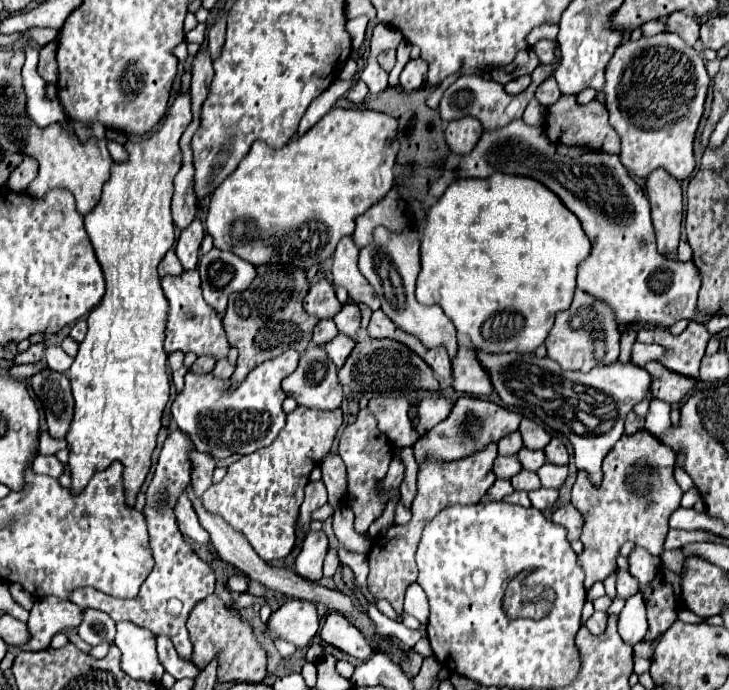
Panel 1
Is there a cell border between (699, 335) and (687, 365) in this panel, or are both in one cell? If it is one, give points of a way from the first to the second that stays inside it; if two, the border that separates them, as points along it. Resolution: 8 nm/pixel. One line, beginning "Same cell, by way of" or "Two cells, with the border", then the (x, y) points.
Same cell, by way of (690, 367)

